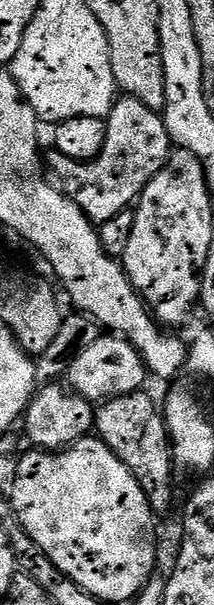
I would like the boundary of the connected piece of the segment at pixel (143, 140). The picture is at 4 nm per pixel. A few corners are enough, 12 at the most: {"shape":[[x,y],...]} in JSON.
{"shape":[[114,101],[107,144],[52,177],[94,224],[130,209],[171,153],[164,117]]}

